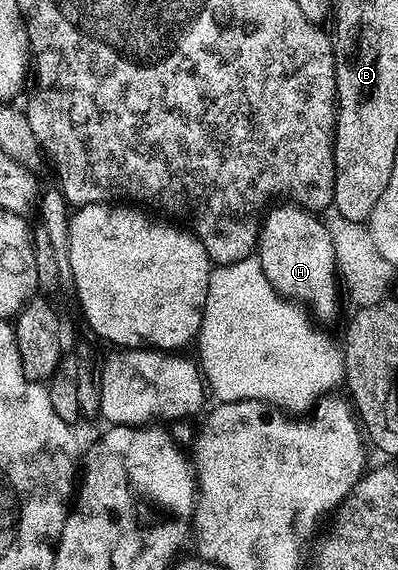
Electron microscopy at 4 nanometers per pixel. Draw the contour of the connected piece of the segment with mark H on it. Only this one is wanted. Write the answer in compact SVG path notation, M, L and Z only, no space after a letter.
M293 205L275 206L262 222L256 258L264 269L264 277L268 277L283 299L301 305L315 320L337 317L338 289L340 293L337 257L332 237L317 214Z

